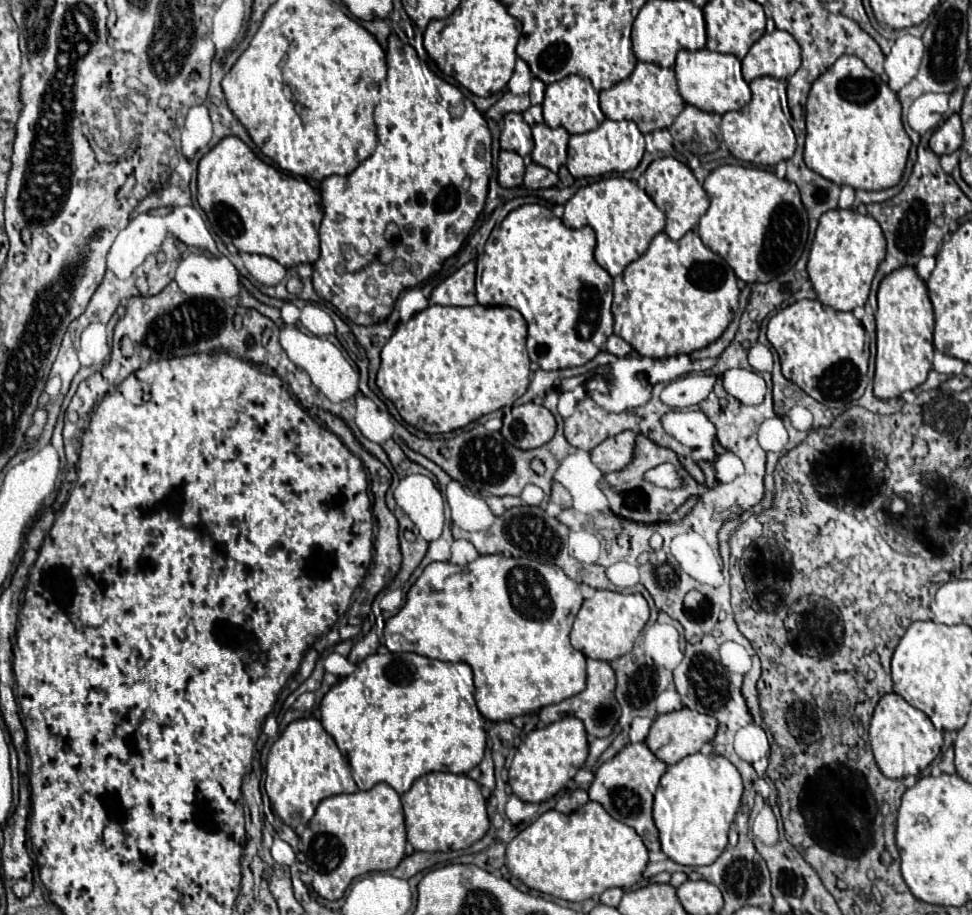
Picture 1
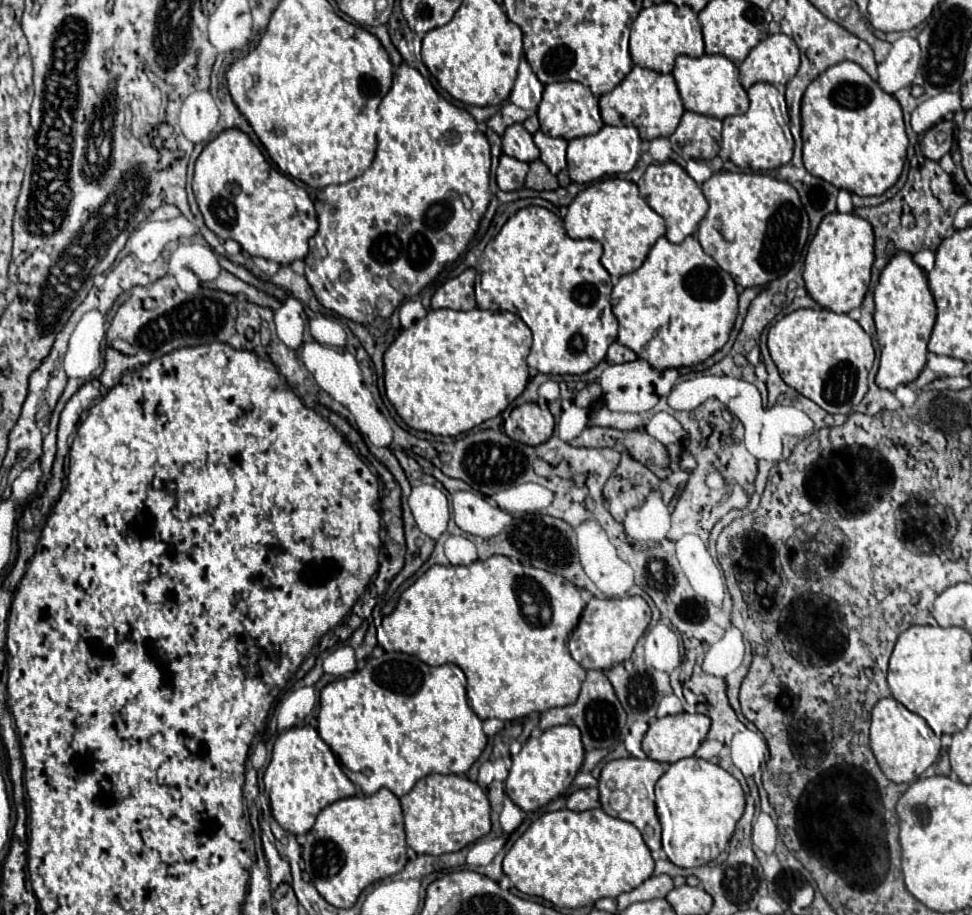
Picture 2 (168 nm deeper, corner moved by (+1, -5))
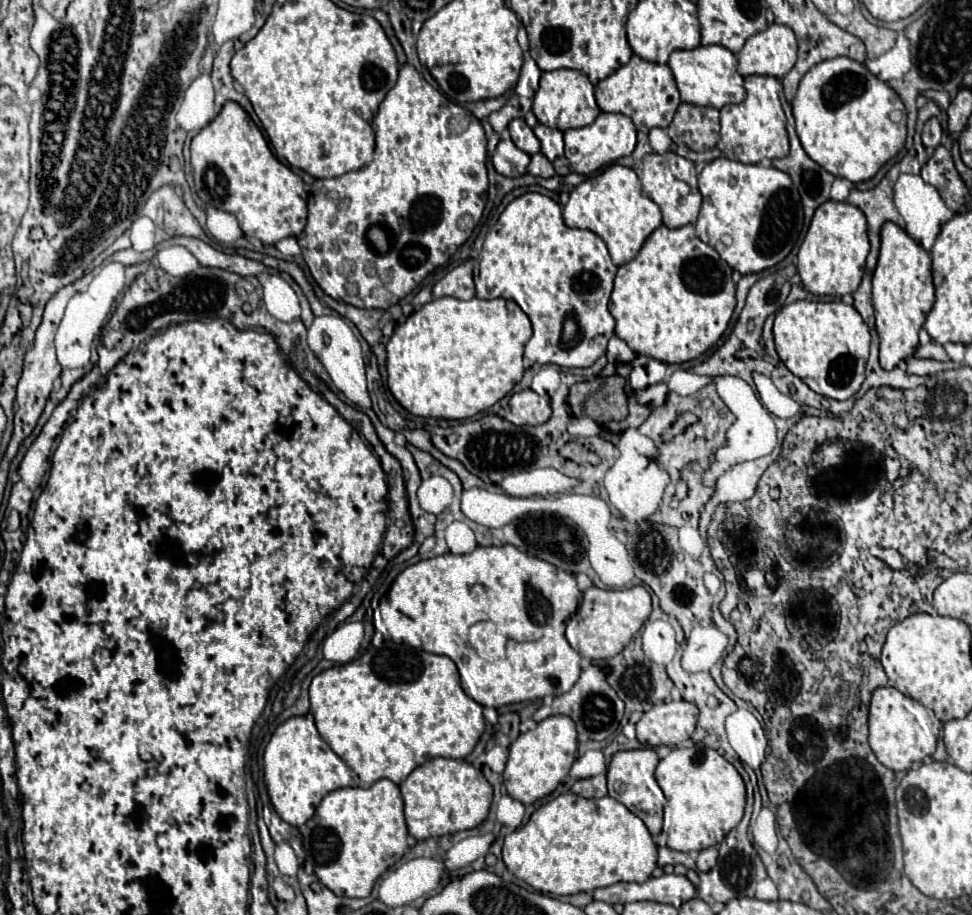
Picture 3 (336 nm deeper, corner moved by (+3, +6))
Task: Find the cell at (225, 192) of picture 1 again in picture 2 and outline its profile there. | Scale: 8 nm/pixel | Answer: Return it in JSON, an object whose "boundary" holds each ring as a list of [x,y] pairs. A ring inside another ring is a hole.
{"boundary":[[[237,128],[213,138],[195,162],[193,192],[209,230],[221,240],[237,240],[249,256],[261,256],[281,266],[301,260],[307,242],[317,232],[317,214],[309,194],[275,170],[259,146]]]}

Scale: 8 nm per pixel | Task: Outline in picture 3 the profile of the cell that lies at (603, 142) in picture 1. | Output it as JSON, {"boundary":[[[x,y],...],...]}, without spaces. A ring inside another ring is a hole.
{"boundary":[[[601,113],[591,125],[579,129],[567,129],[563,137],[565,137],[565,157],[571,165],[571,171],[579,175],[591,175],[593,171],[599,171],[605,165],[631,155],[637,143],[637,131],[631,117],[615,113]]]}

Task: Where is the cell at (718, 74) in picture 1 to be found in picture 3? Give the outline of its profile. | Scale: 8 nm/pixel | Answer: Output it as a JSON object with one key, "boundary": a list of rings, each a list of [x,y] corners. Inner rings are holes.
{"boundary":[[[699,45],[695,49],[677,49],[669,57],[669,67],[675,75],[681,101],[721,109],[727,103],[741,103],[745,99],[743,77],[737,73],[735,55],[721,45]]]}

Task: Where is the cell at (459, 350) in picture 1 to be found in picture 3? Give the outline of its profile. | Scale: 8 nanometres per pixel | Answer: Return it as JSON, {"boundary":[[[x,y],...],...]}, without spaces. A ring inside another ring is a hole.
{"boundary":[[[455,297],[433,299],[415,313],[411,313],[405,323],[397,325],[393,337],[387,343],[387,373],[389,391],[399,401],[403,409],[417,417],[435,419],[469,419],[499,399],[503,399],[515,383],[521,381],[523,367],[523,347],[531,337],[531,321],[519,305],[507,299],[469,299],[461,301]]]}

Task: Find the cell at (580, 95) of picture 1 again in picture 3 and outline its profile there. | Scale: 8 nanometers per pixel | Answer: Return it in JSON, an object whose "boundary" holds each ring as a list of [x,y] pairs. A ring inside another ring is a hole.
{"boundary":[[[557,69],[557,71],[541,73],[541,85],[539,85],[533,101],[535,99],[537,99],[537,107],[533,105],[533,113],[535,113],[537,121],[547,127],[559,129],[559,131],[591,125],[597,119],[597,115],[601,113],[599,105],[595,103],[595,93],[593,93],[591,81],[587,81],[587,77],[583,73],[573,71],[573,69]]]}

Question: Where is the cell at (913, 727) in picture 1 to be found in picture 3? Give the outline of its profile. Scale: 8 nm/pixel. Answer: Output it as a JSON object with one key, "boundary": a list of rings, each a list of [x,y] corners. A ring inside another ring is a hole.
{"boundary":[[[879,687],[873,691],[871,703],[869,703],[869,745],[877,759],[891,771],[909,771],[913,763],[921,763],[927,755],[935,753],[937,737],[933,733],[931,725],[931,711],[923,707],[919,701],[905,697],[901,691],[893,687]]]}

